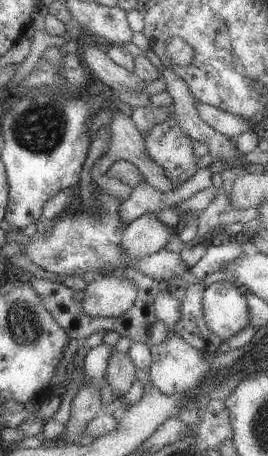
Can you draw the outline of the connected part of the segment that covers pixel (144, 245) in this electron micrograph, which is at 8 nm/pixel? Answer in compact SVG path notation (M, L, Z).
M154 212L145 213L126 225L123 231L122 245L125 254L131 260L152 256L166 247L172 232L172 228Z

